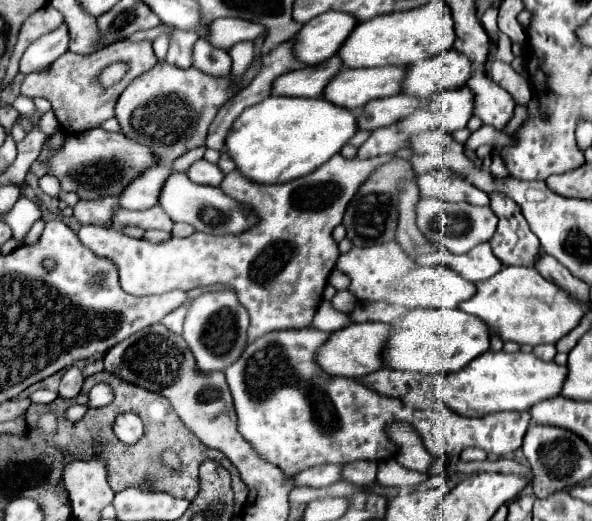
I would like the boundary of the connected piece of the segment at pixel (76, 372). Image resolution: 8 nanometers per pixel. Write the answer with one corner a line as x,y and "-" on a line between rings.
70,366
70,368
66,370
66,374
62,376
60,396
62,396
62,398
74,398
74,396
82,390
82,384
84,384
82,370
76,368
76,366

